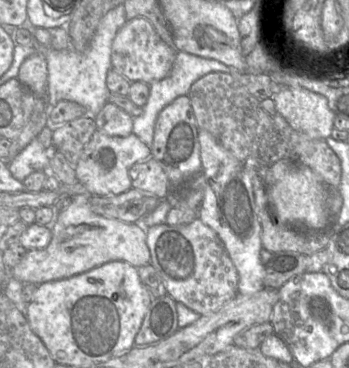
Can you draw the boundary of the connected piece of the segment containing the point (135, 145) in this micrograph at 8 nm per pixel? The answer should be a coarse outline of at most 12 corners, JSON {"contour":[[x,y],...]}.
{"contour":[[94,132],[75,165],[93,196],[132,188],[130,168],[151,157],[135,134]]}

